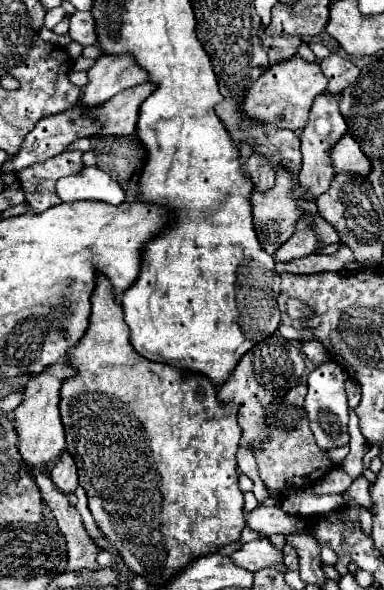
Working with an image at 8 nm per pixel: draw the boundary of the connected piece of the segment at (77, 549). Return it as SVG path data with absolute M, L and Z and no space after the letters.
M46 467L34 469L32 477L34 477L36 485L40 487L44 501L50 505L50 509L52 509L56 521L58 521L58 527L60 527L64 539L66 539L66 545L68 545L68 569L70 571L96 569L98 567L96 555L98 555L100 549L88 537L76 507L72 507L68 503L68 499L50 481L50 477L46 473Z

